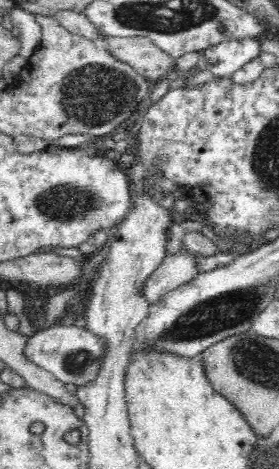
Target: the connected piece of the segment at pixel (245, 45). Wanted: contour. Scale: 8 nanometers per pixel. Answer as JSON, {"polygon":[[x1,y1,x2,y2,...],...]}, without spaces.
{"polygon":[[255,38,232,39,204,49,201,59,217,77,232,77,235,71,257,58,262,51]]}

